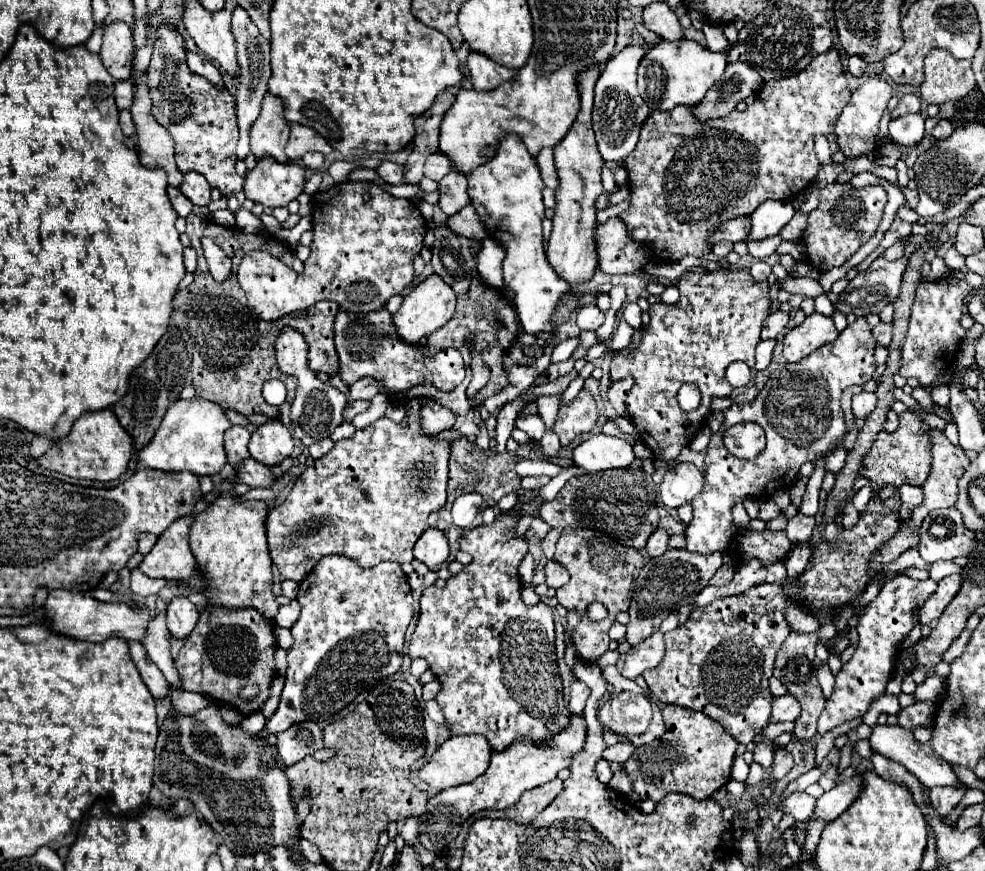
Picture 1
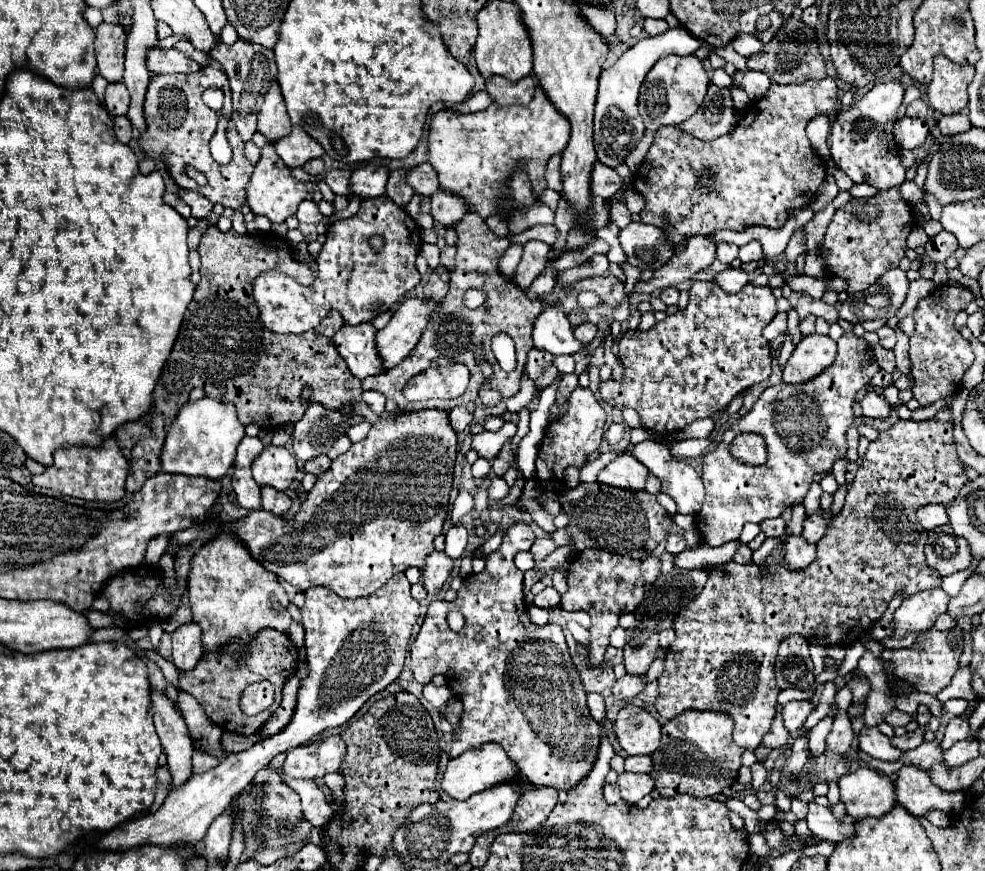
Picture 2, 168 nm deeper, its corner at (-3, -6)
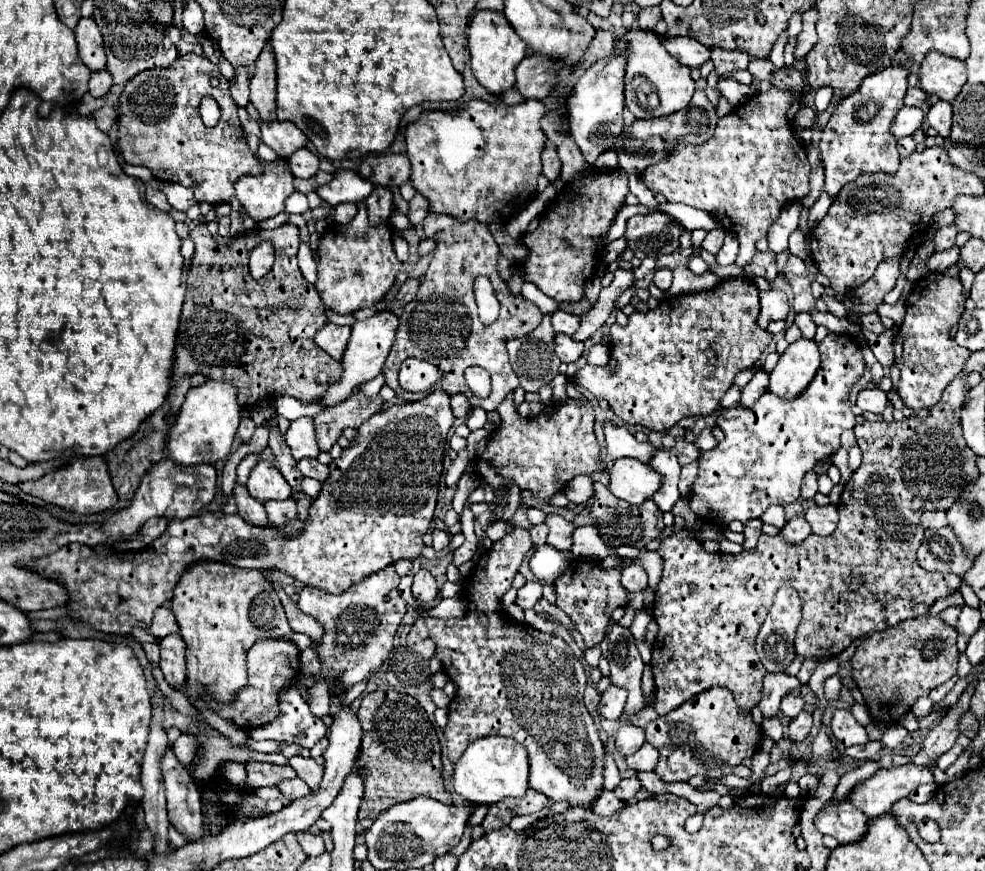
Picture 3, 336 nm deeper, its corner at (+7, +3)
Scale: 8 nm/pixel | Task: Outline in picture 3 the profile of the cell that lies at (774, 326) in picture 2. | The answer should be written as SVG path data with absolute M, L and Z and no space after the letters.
M768 290L760 292L760 316L758 316L758 326L768 328L772 320L782 320L788 314L788 300L786 294L780 290Z

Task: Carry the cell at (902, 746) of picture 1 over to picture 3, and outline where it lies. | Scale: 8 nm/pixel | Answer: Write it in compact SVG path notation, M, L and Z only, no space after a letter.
M836 710L832 716L832 734L844 744L844 746L854 746L854 744L866 744L868 734L864 726L860 726L850 710Z

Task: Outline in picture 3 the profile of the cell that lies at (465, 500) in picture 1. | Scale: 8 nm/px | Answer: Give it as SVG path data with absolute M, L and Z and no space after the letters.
M434 528L434 530L432 530L432 538L434 538L432 546L434 546L436 550L442 550L442 548L446 548L446 546L450 544L450 534L448 534L446 530L438 530L438 528Z

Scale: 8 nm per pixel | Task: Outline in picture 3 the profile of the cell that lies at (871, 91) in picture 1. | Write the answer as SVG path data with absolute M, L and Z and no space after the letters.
M890 66L876 74L866 76L854 94L840 100L826 128L820 132L820 156L826 174L824 190L830 196L838 196L840 188L856 180L860 174L896 172L900 156L896 148L896 138L890 132L890 124L898 114L898 110L904 106L902 100L906 88L908 88L908 70L902 66Z

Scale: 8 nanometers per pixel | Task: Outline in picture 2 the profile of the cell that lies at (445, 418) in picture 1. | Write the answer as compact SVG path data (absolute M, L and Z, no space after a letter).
M468 403L458 405L450 411L450 423L458 433L466 431L472 425L472 421L474 421L474 405L468 405Z

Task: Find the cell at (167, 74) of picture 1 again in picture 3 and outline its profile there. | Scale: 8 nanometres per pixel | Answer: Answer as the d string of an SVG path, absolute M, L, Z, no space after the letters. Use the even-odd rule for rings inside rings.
M188 53L174 61L170 66L152 68L134 76L120 96L118 106L118 152L128 164L140 164L152 168L154 176L164 182L178 182L194 190L194 198L198 202L222 204L234 196L234 182L246 174L260 174L262 164L244 140L244 132L236 114L236 104L228 92L228 80L220 74L218 66L212 64L208 58ZM216 76L220 80L218 88L210 86L210 78ZM204 96L212 96L220 106L220 120L214 128L206 126L200 118L200 100Z

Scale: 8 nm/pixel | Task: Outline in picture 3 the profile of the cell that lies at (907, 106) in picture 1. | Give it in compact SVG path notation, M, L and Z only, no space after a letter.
M908 88L906 90L906 96L904 96L904 104L906 106L922 106L924 102L928 104L934 104L936 102L936 96L934 94L926 94L922 88Z

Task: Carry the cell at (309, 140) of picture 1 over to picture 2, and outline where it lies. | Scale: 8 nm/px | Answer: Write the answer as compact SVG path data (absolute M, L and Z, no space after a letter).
M292 127L290 135L278 139L274 147L288 167L302 167L306 161L324 155L324 149L300 127Z

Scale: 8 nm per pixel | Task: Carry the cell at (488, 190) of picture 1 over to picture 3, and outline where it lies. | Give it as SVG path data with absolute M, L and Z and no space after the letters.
M554 334L554 352L562 362L576 362L584 350L584 342L574 340L572 336Z

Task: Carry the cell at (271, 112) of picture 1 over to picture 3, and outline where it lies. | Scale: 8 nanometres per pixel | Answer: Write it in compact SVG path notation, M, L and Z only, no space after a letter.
M268 44L254 62L254 74L250 80L250 102L258 110L262 122L276 120L276 62Z

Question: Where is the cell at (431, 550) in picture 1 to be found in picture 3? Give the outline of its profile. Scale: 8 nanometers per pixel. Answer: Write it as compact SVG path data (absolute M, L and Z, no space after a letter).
M422 568L420 572L414 574L412 594L414 594L414 598L420 598L420 600L426 602L426 604L430 604L430 602L436 598L436 594L438 594L438 586L436 586L434 576L432 576L426 568Z

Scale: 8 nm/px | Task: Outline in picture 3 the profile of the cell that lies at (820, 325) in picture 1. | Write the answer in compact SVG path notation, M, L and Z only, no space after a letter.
M800 338L786 348L776 368L770 372L768 390L778 394L780 398L794 398L810 384L818 366L818 342L810 338Z

